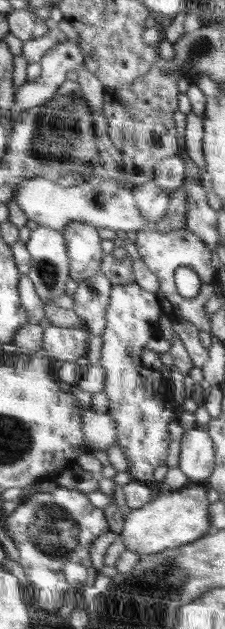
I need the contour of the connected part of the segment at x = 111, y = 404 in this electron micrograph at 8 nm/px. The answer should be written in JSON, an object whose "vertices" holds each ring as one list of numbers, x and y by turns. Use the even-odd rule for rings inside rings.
{"vertices":[[136,283,111,287,102,336,104,393,108,395,106,413,116,419,116,444,123,450,128,462,127,472,134,480,153,480,154,471,166,465,168,445,171,442,169,423,175,417,168,405,164,389,165,377,150,371,142,361,145,345,158,334,158,317,163,313,155,292,142,289]]}

